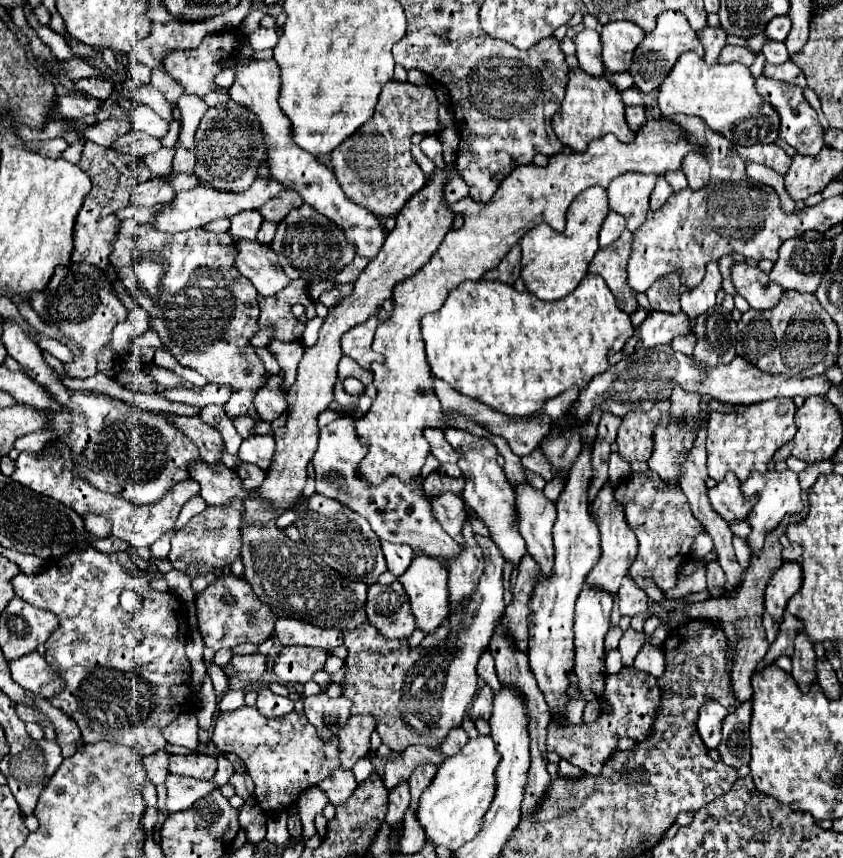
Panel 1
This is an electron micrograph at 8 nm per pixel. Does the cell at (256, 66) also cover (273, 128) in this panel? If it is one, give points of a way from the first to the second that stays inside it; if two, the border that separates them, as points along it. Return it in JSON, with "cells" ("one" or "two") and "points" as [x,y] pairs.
{"cells":"one","points":[[266,97]]}

